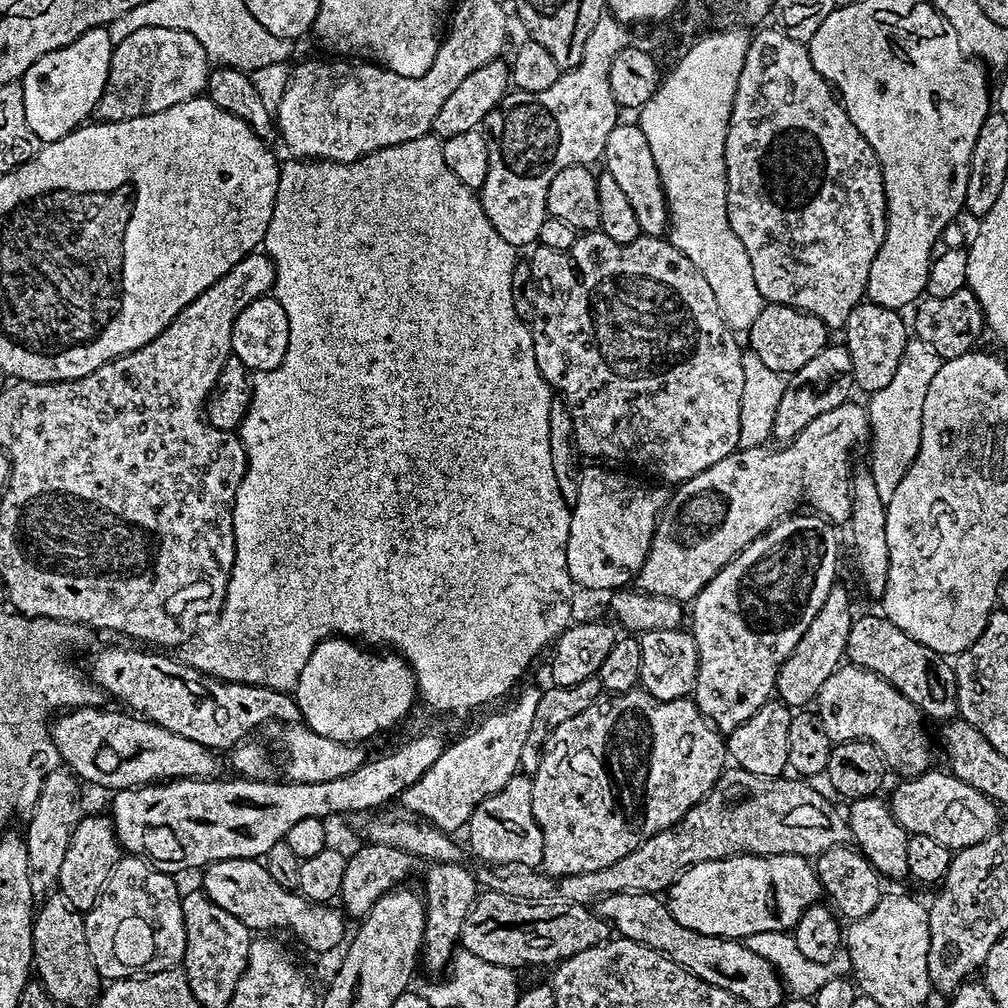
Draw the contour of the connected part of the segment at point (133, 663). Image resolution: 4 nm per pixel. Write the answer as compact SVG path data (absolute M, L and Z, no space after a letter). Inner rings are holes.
M140 646L130 647L134 648L102 649L92 660L91 679L107 695L109 692L114 699L121 700L125 704L121 704L125 709L166 730L174 730L174 734L182 734L182 738L190 738L190 742L198 742L213 750L221 750L220 748L232 750L247 741L255 728L256 731L263 729L271 720L276 720L280 724L295 724L301 719L295 695L279 692L273 688L264 688L261 684L239 684L219 680L193 668L183 659L175 660L172 654L165 654L160 650L145 650Z

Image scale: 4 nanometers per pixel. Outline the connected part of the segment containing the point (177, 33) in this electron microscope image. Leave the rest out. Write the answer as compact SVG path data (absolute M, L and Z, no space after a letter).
M146 26L115 41L110 58L110 74L102 98L96 103L95 119L122 122L158 110L170 110L178 102L201 95L208 87L210 61L202 42L186 30L166 26Z

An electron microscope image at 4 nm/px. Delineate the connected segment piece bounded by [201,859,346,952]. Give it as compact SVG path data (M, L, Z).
M224 859L206 867L202 890L212 901L249 928L249 931L286 928L314 952L328 952L345 939L345 915L331 905L313 904L297 891L282 888L270 876L266 866L257 859Z

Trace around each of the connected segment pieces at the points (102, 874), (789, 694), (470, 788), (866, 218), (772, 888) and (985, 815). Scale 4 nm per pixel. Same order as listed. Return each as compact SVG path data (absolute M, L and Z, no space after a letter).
M85 815L70 838L70 850L66 850L62 870L58 870L56 875L59 892L66 894L66 898L70 898L78 911L88 912L94 902L98 902L98 894L102 894L102 886L106 886L106 878L110 878L110 870L114 870L121 855L122 849L116 839L116 829L113 828L111 819L107 815Z
M833 584L830 594L826 594L826 602L822 602L822 610L814 614L814 622L806 626L806 634L798 638L798 646L790 650L786 662L782 662L778 670L774 692L787 708L807 709L811 705L808 703L811 700L813 703L819 697L822 686L826 686L826 678L830 678L830 674L834 674L845 659L854 611L852 612L852 596L842 584Z
M524 688L516 697L513 695L505 708L500 708L497 712L492 712L480 725L477 726L473 732L465 734L461 740L456 740L447 745L444 749L444 753L438 758L438 762L434 762L434 766L430 770L426 770L426 774L422 774L422 778L418 778L418 782L414 782L414 786L410 786L403 794L398 798L398 804L401 804L405 808L405 813L411 814L413 817L417 817L423 821L427 821L436 828L440 828L441 831L456 834L456 831L463 829L467 825L468 819L474 814L474 810L482 803L486 798L490 798L490 794L498 794L498 790L502 790L502 786L506 786L506 782L510 782L512 776L517 775L520 772L520 759L522 758L522 746L526 746L526 737L530 734L530 726L534 726L534 713L538 710L538 702L540 701L541 689L537 688Z
M774 26L764 27L759 29L761 32L757 36L755 33L748 41L746 58L742 62L742 74L738 74L738 90L734 94L734 102L728 115L724 161L726 214L730 218L730 230L734 230L738 242L742 242L746 254L750 254L750 270L754 270L754 286L758 286L758 294L762 294L764 301L770 304L785 304L802 312L809 312L830 330L840 330L850 318L850 310L854 310L854 306L865 299L870 266L874 266L874 258L886 238L888 207L882 170L870 142L866 142L866 138L858 134L858 126L850 122L832 85L822 78L822 74L818 74L818 70L814 70L808 45L794 42L794 38L786 38L786 34L782 34Z
M800 855L752 856L707 860L686 869L666 894L675 918L707 936L746 940L750 934L795 929L802 914L823 895L811 861Z
M929 770L921 772L918 776L904 778L899 781L901 784L892 792L892 797L887 797L886 803L892 809L894 818L913 836L926 834L926 838L934 838L934 842L942 842L942 846L959 850L969 848L978 842L982 842L987 836L991 836L997 831L1000 820L998 805L995 800L991 800L986 794L974 790L966 782L962 782L957 776L952 775L947 770L935 772Z

